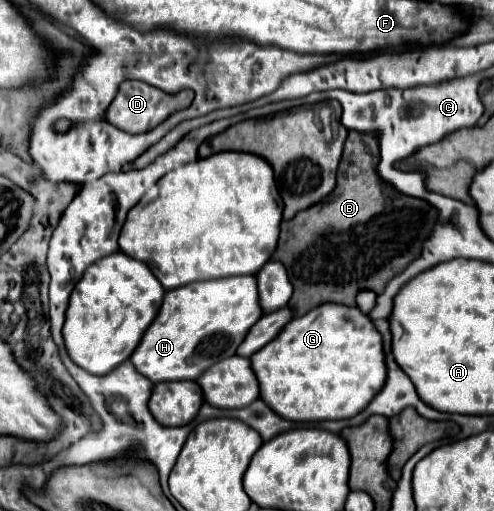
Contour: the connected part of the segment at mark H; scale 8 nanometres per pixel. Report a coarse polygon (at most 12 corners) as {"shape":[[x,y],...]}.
{"shape":[[252,275],[164,295],[130,361],[196,381],[264,315]]}

